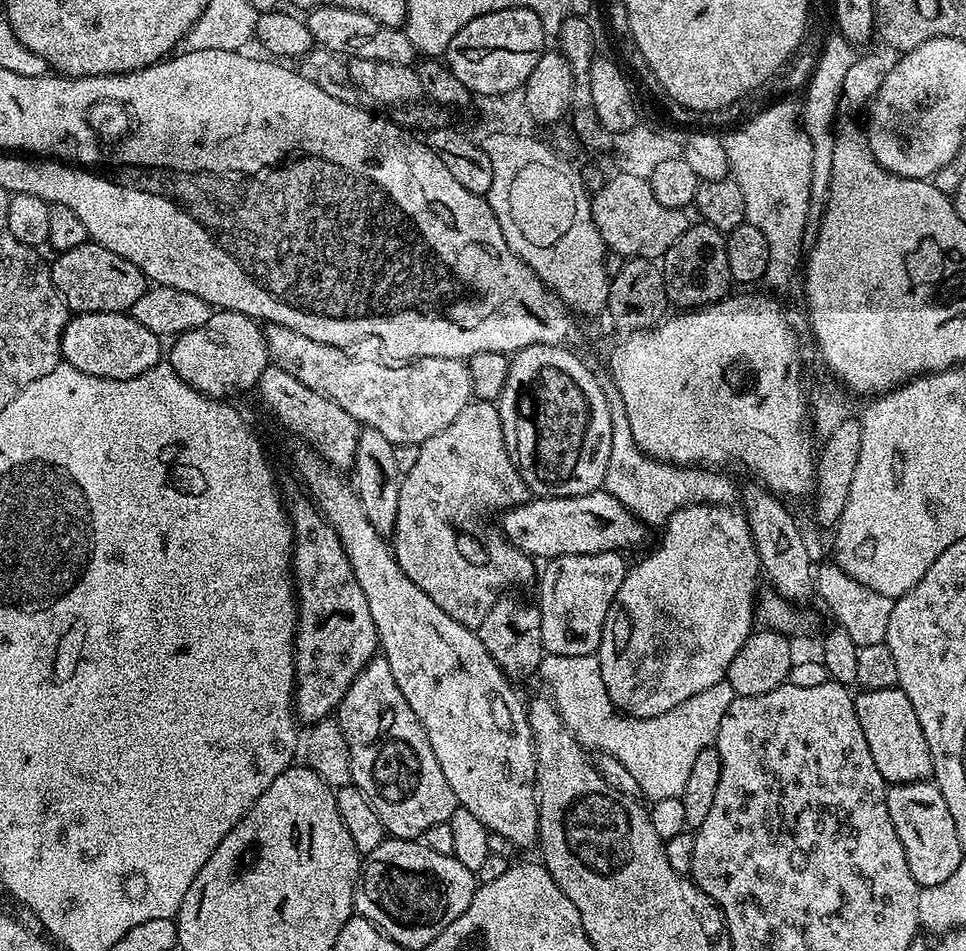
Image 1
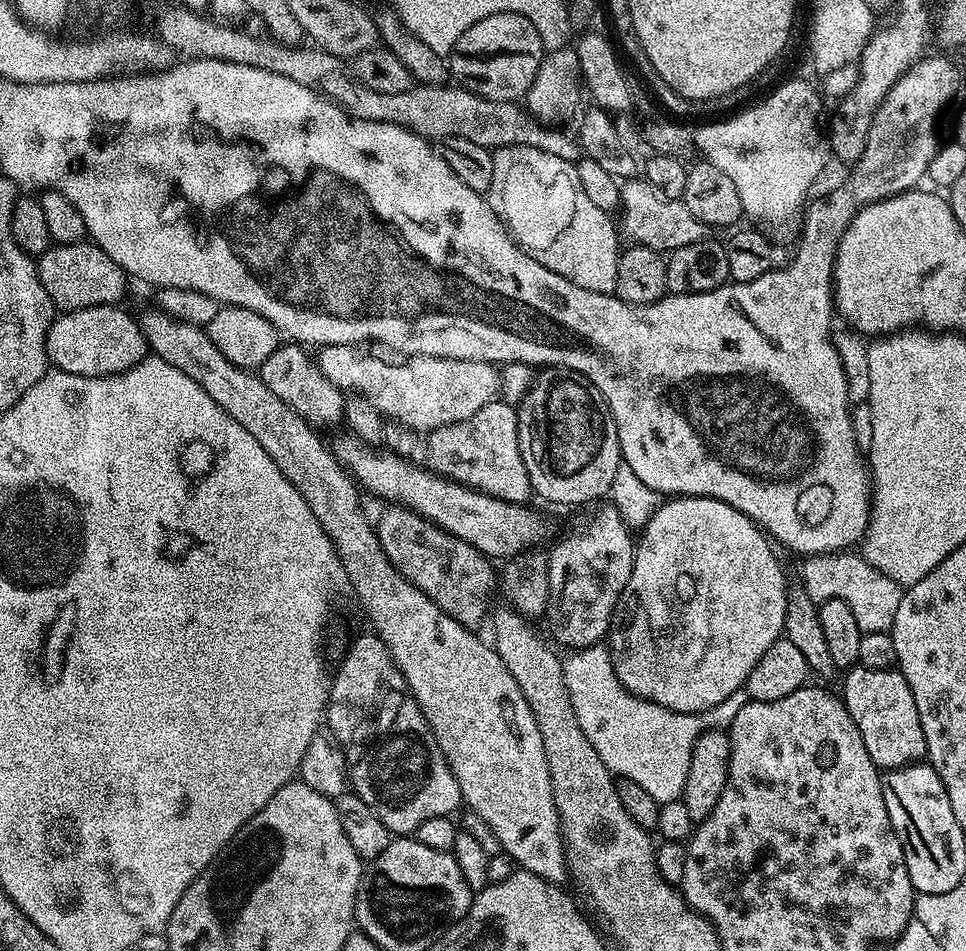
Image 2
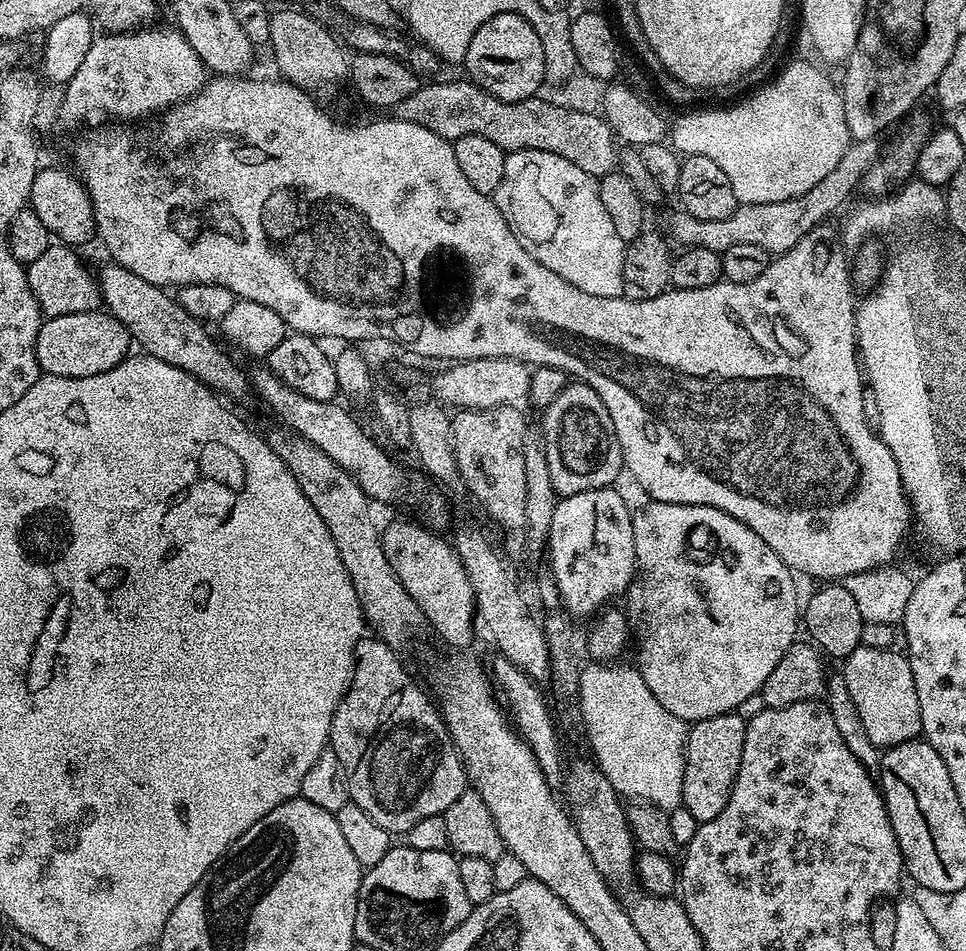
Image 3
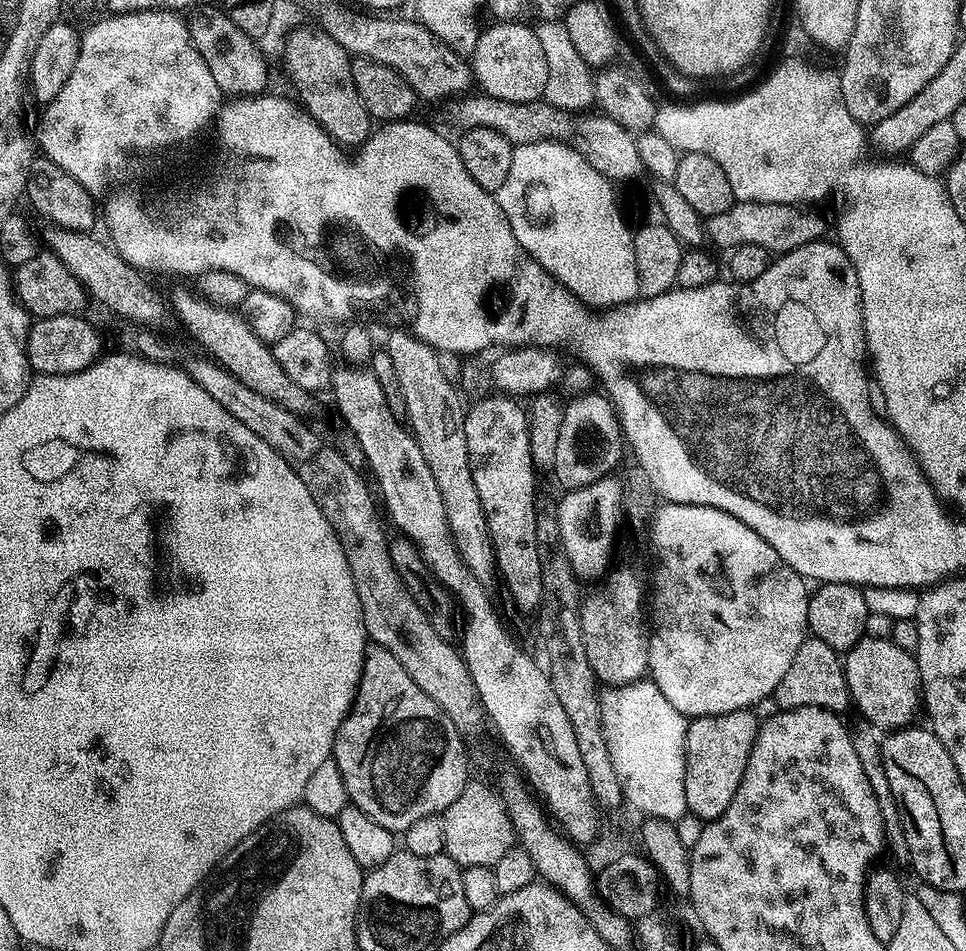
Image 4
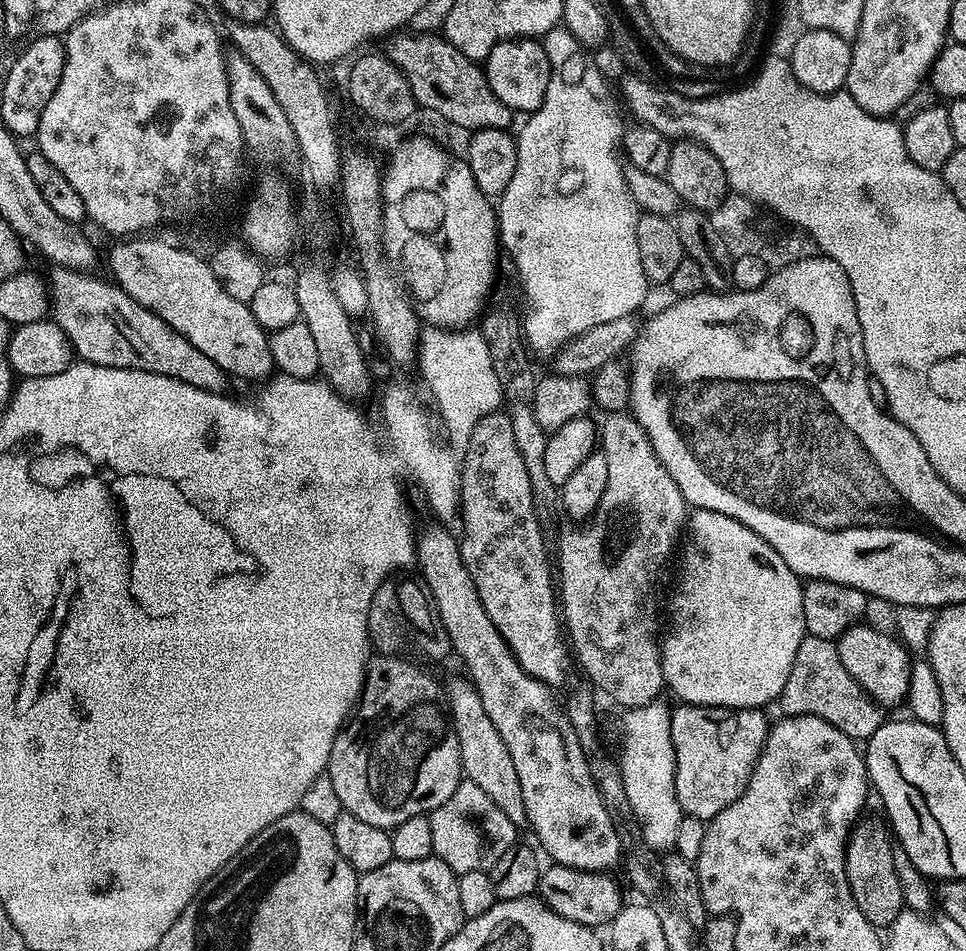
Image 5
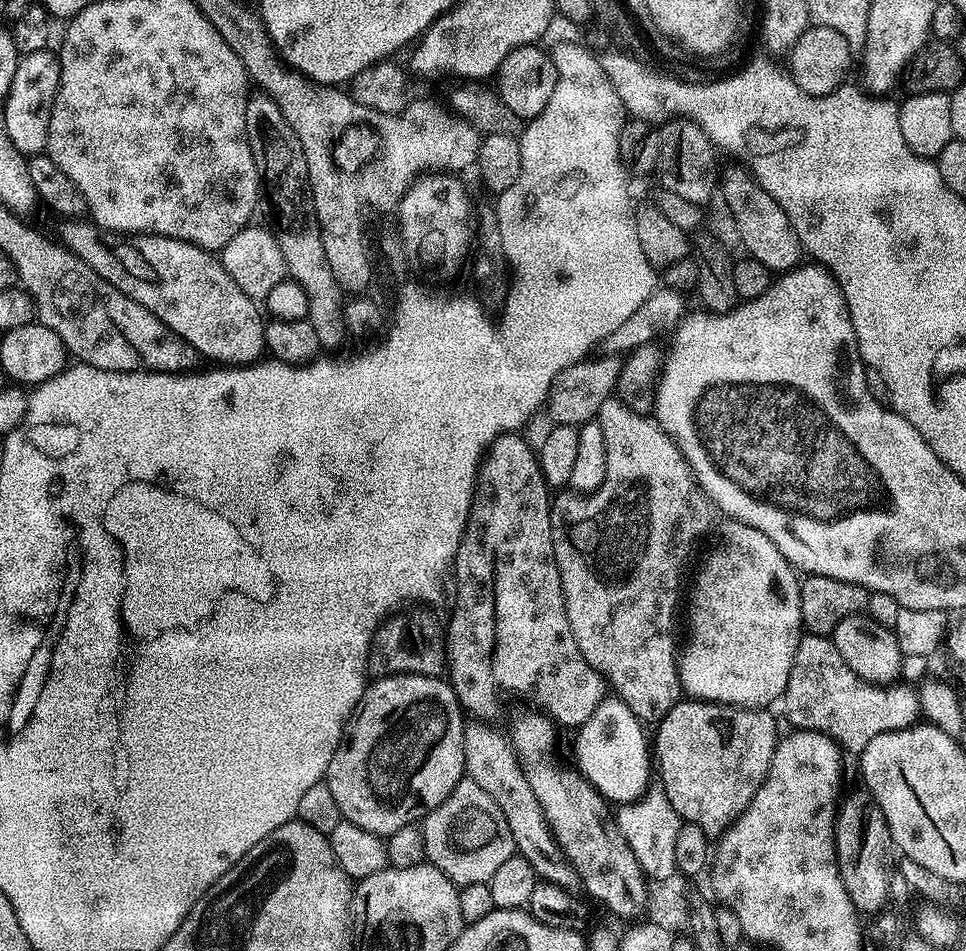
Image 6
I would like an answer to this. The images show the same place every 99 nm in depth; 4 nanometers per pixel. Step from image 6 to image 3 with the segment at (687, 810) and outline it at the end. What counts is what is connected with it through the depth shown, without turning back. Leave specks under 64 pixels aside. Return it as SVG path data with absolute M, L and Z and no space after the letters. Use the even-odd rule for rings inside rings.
M736 712L698 720L689 727L688 742L684 745L682 807L690 810L698 823L710 822L726 810L726 802L742 762L742 742L746 742L746 721Z

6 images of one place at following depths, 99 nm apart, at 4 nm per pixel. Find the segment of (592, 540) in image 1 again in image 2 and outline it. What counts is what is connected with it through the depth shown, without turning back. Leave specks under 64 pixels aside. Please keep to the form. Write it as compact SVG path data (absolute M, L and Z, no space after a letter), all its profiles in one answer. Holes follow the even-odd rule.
M351 434L338 437L334 443L336 459L352 473L352 479L365 493L373 492L388 500L384 502L395 502L411 508L414 514L437 524L454 538L474 546L474 550L493 561L504 562L515 558L525 550L540 546L547 538L548 524L532 506L494 498L485 492L468 488L457 480L449 480L447 476L433 472L431 467L423 463L412 465L414 463L411 459L396 456L389 450L378 452L372 448L375 447Z

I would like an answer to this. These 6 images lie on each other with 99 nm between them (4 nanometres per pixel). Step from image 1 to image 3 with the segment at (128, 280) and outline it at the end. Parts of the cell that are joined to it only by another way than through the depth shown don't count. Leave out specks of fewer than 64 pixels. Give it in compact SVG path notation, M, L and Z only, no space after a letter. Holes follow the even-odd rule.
M52 242L39 258L26 266L30 290L45 317L94 312L101 307L102 293L97 273L91 272L76 252L79 251L75 247Z

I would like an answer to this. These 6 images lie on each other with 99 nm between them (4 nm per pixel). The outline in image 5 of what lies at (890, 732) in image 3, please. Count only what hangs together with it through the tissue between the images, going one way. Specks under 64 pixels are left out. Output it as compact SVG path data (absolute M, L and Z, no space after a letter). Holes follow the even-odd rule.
M861 622L842 633L839 640L835 641L835 646L838 650L838 658L842 658L842 666L846 666L846 670L850 670L850 678L854 678L854 682L858 682L858 686L862 686L862 690L868 693L881 709L889 710L888 708L894 707L895 704L903 705L907 701L913 661L908 660L910 652L896 636L878 634L878 630Z

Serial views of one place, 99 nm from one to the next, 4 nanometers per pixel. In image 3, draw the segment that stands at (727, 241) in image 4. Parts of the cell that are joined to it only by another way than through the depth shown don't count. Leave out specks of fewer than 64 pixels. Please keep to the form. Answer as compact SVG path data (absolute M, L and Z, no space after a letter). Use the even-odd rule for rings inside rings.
M875 135L865 140L857 140L849 143L846 154L838 158L838 166L822 182L814 186L814 190L806 190L806 194L801 196L792 196L786 202L770 202L769 204L740 204L730 214L730 218L714 218L713 220L699 220L690 215L690 213L680 210L672 220L673 241L681 240L681 245L694 248L705 248L723 253L730 250L730 246L744 244L749 246L762 246L773 257L783 256L810 230L821 227L828 216L835 208L840 207L852 194L855 188L861 183L864 174L869 166L874 163L877 156L882 151L882 144Z

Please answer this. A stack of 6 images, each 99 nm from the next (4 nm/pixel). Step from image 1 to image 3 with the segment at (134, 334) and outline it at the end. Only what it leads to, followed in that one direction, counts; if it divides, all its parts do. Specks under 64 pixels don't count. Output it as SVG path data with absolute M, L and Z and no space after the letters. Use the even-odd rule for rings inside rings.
M107 310L47 317L36 339L36 357L41 373L62 378L90 378L114 370L133 351L134 341L126 326Z

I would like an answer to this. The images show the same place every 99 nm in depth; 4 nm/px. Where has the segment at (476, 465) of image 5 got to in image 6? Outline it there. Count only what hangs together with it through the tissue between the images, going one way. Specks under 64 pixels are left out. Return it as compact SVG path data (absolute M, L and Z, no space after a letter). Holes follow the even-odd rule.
M509 434L500 436L488 447L484 457L484 463L480 466L480 474L476 481L476 497L472 500L471 518L468 520L467 530L460 543L458 554L453 564L452 576L456 578L456 608L453 610L448 622L446 632L446 673L449 684L459 698L460 706L465 713L480 722L492 722L510 698L525 700L533 704L533 709L539 710L549 720L557 725L565 724L569 730L575 730L598 710L598 706L606 698L606 681L600 672L586 662L582 650L578 648L578 642L574 638L574 630L570 630L568 615L565 613L564 591L561 586L561 574L557 566L557 558L554 556L553 528L550 526L550 510L552 502L548 483L544 481L544 475L540 469L540 458L535 447L532 448L523 440L523 435Z

